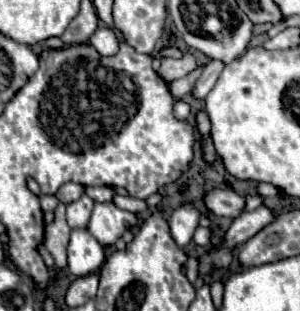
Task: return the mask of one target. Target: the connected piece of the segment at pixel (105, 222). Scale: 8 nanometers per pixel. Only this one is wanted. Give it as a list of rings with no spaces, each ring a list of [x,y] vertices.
[[[97,203],[87,231],[101,245],[113,245],[135,223],[137,223],[137,217],[129,211],[119,209],[115,203]]]

